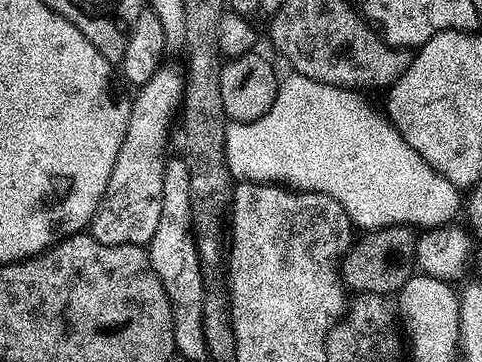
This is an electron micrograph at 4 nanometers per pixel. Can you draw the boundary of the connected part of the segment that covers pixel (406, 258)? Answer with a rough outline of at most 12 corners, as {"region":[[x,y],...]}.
{"region":[[367,232],[340,268],[355,294],[386,299],[415,276],[419,234]]}

